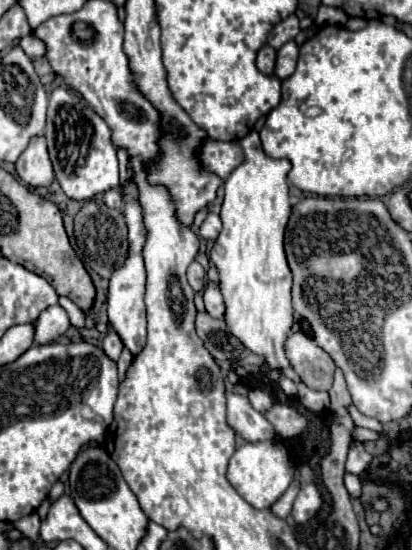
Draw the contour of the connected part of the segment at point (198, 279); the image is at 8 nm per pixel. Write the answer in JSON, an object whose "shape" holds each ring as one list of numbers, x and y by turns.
{"shape":[[192,262,188,266,188,284,196,290,196,292,202,292,204,290,204,284,206,284,206,272,204,268,198,264,198,262]]}

